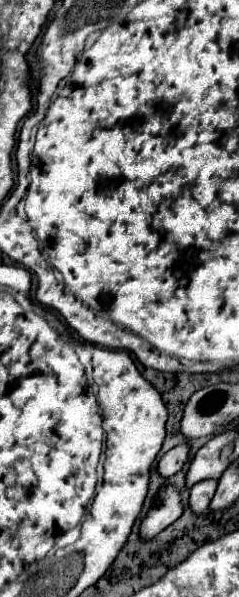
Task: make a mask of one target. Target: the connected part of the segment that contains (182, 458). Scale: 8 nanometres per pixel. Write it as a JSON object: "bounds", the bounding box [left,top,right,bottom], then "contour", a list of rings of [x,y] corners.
{"bounds":[157,444,189,476],"contour":[[[179,444],[159,460],[157,470],[161,476],[173,476],[175,472],[179,472],[183,468],[187,458],[189,458],[189,444]]]}

